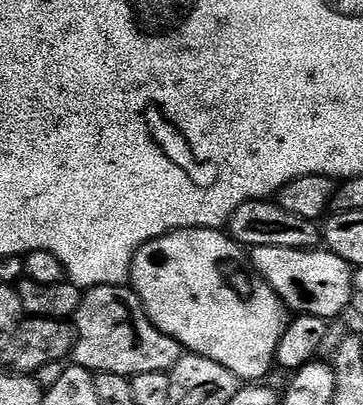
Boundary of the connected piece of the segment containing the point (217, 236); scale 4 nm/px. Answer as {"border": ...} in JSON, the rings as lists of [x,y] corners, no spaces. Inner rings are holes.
{"border":[[[192,227],[151,240],[137,250],[133,259],[131,286],[141,298],[149,320],[160,331],[179,341],[186,352],[219,361],[223,369],[231,369],[238,377],[265,375],[274,370],[279,337],[287,322],[287,308],[253,267],[246,248],[229,238],[224,230]]]}

